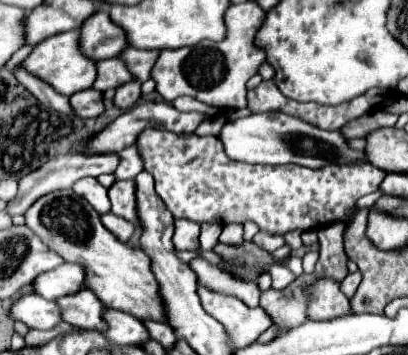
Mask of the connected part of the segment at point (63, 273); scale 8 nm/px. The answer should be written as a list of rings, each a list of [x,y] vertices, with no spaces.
[[[65,262],[59,268],[41,274],[33,282],[33,288],[47,300],[75,294],[77,290],[85,288],[85,268],[77,262]]]

